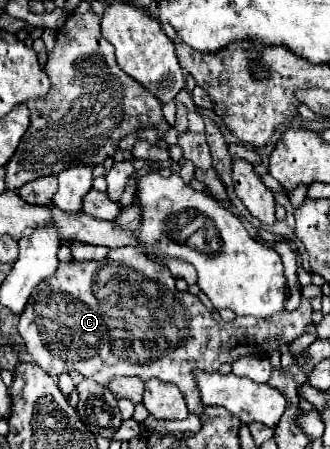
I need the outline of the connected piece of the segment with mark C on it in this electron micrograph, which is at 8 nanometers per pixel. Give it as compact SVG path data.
M121 246L109 250L107 258L97 262L61 262L57 272L33 290L29 304L19 318L19 334L31 358L49 376L61 376L77 370L85 378L93 378L99 384L107 384L113 376L139 376L143 380L159 378L163 382L175 382L181 386L189 410L201 416L205 406L199 386L195 384L195 370L217 372L223 362L233 364L241 356L279 352L283 344L299 338L311 322L313 308L305 296L301 296L297 310L283 310L283 314L275 314L275 318L235 318L233 322L215 320L197 296L175 288L175 278L167 268L151 262L151 258L135 246Z

